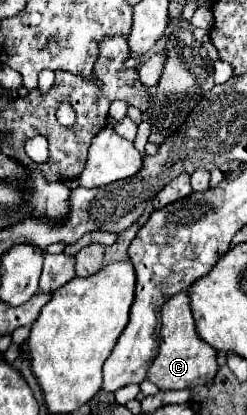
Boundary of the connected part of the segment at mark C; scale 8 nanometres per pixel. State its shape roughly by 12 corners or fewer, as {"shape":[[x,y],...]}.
{"shape":[[188,291],[160,311],[146,379],[162,391],[212,381],[216,349],[194,327]]}

